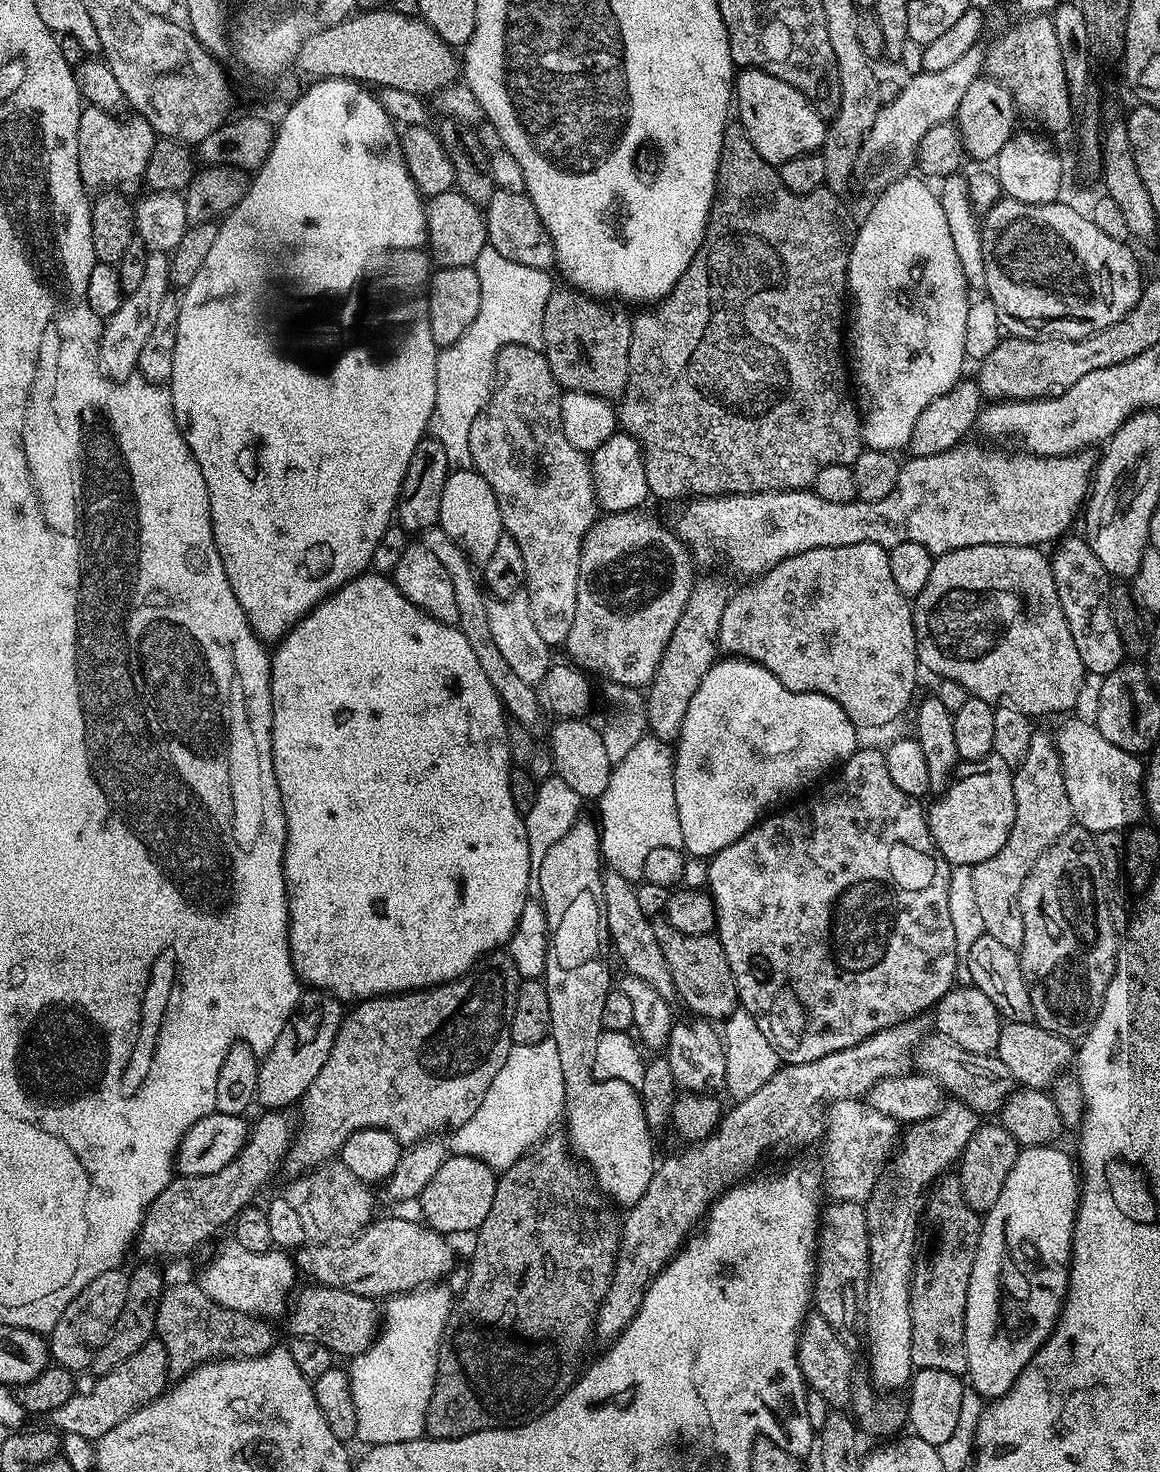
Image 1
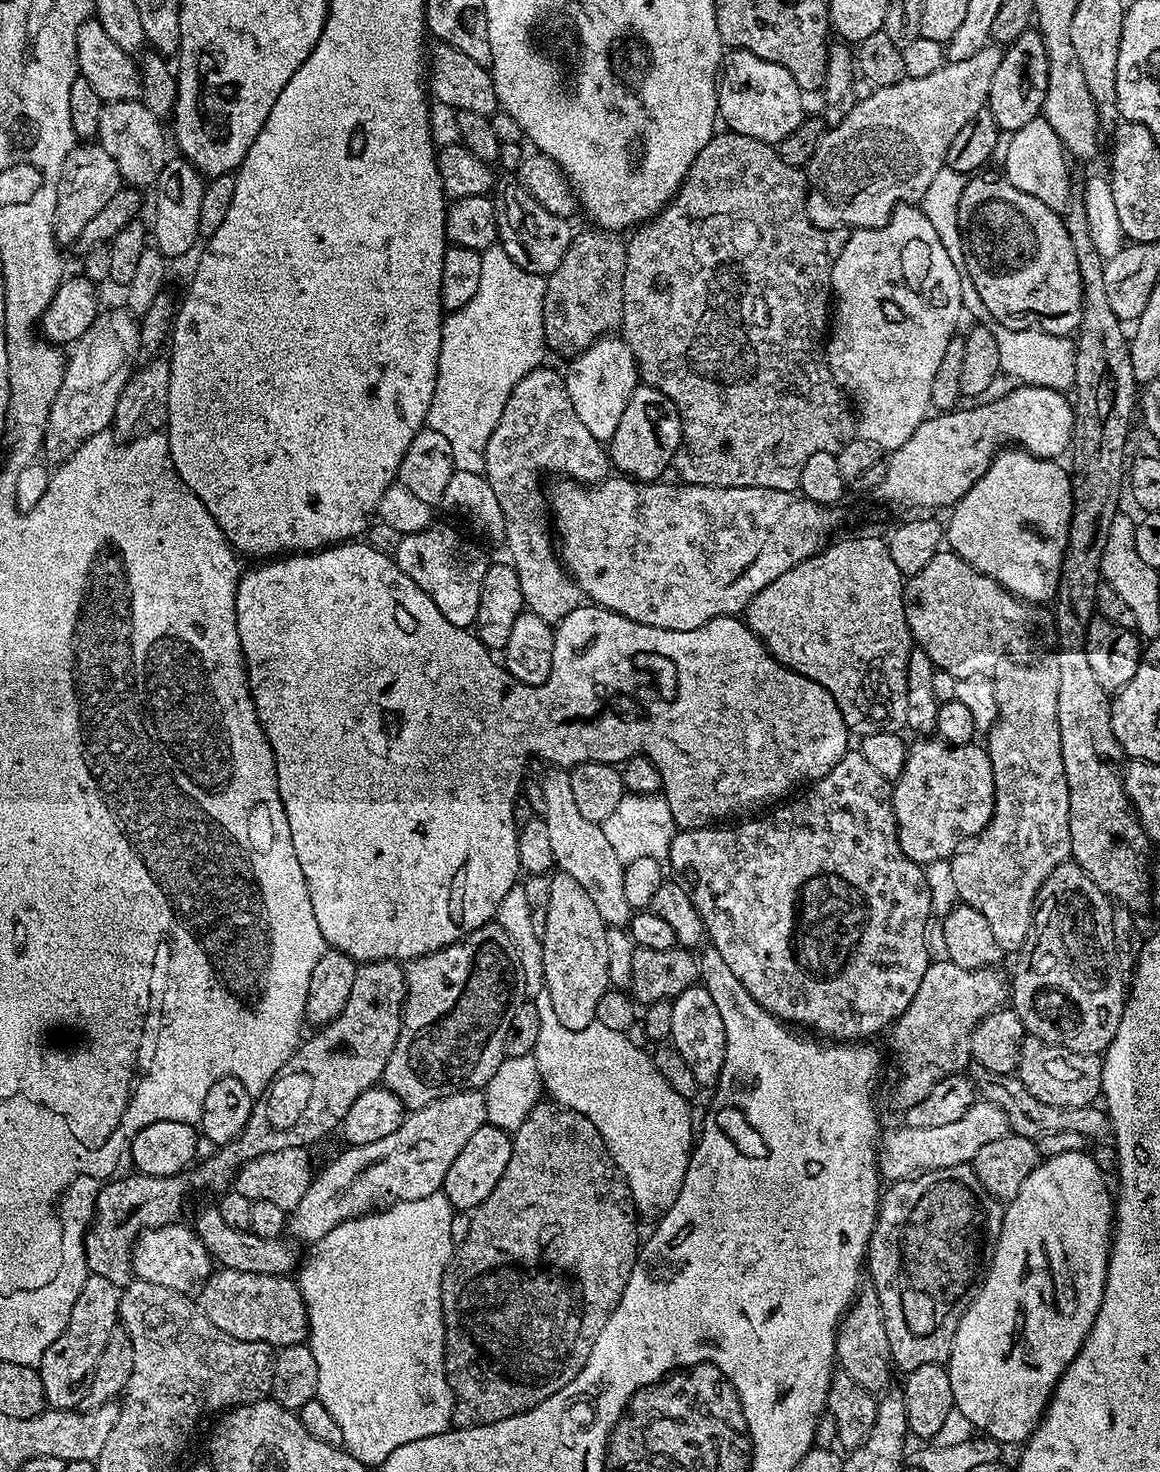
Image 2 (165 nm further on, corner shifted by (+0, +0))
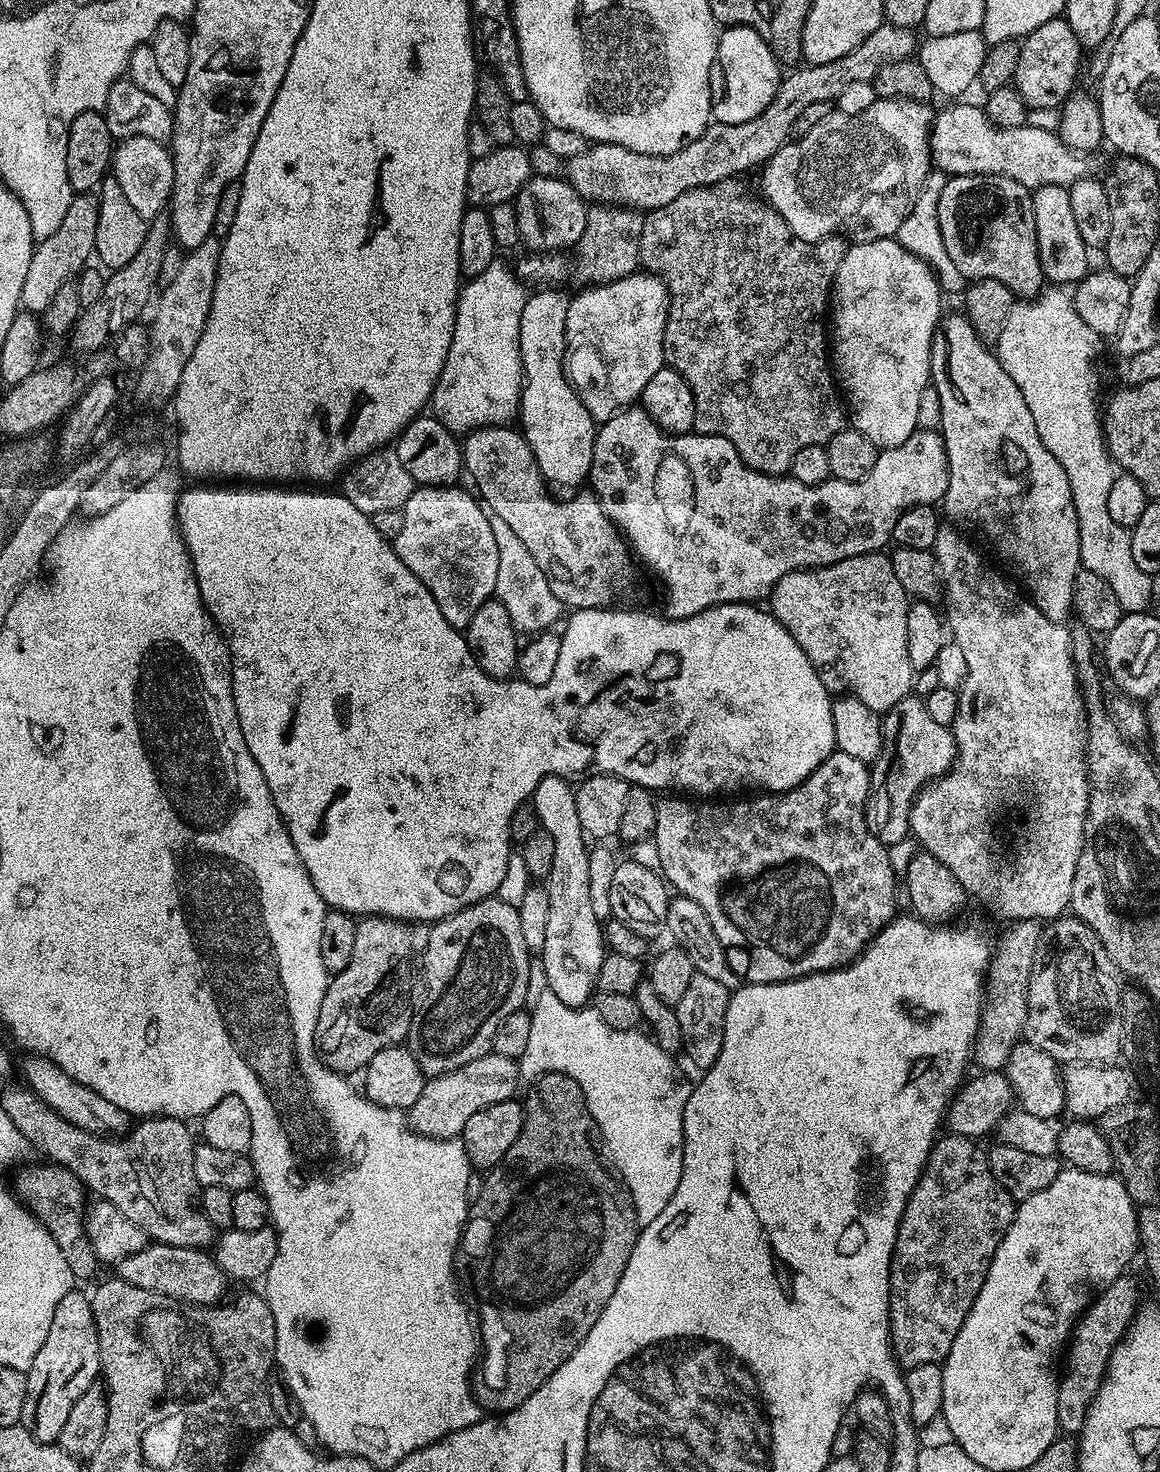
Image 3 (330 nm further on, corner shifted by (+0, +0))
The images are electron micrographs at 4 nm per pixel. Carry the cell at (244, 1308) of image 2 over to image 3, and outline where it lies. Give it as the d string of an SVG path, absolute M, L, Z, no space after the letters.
M149 1242L142 1250L130 1254L118 1261L119 1279L125 1280L130 1286L138 1286L142 1290L150 1290L164 1296L167 1300L178 1304L190 1304L193 1306L216 1306L225 1299L230 1281L224 1271L216 1265L215 1259L207 1251L198 1248L183 1248L182 1246L170 1246L169 1244L157 1244Z

